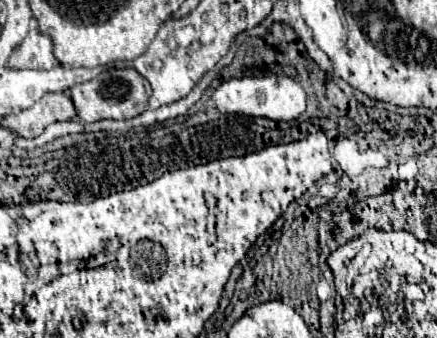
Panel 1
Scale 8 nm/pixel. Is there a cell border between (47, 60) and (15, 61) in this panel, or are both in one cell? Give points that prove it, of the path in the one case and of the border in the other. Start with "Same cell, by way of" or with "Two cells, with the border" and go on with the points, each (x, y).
Same cell, by way of (30, 47)

